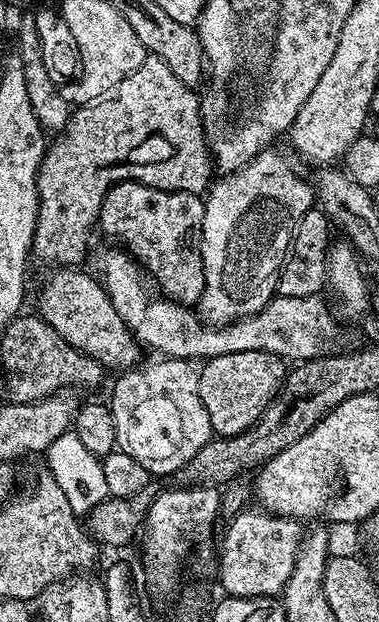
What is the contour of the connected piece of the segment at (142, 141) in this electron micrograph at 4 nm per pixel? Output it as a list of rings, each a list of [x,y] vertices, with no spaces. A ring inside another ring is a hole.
[[[146,56],[145,62],[135,71],[131,71],[131,75],[127,75],[127,79],[123,79],[123,83],[119,83],[113,88],[112,93],[101,98],[100,101],[91,101],[87,105],[76,106],[69,114],[69,121],[64,129],[56,134],[57,137],[48,142],[45,157],[41,161],[41,166],[37,172],[37,222],[33,231],[33,246],[31,253],[34,258],[37,257],[41,261],[46,261],[49,267],[77,267],[82,263],[85,252],[89,249],[89,228],[98,224],[101,215],[101,204],[107,195],[107,191],[112,185],[117,185],[121,181],[138,181],[147,187],[155,187],[156,189],[164,189],[167,193],[195,193],[204,194],[211,184],[211,178],[215,173],[215,166],[211,160],[209,145],[205,142],[205,128],[201,126],[201,103],[198,94],[192,88],[186,86],[183,82],[175,77],[168,63],[161,61],[155,56]]]

